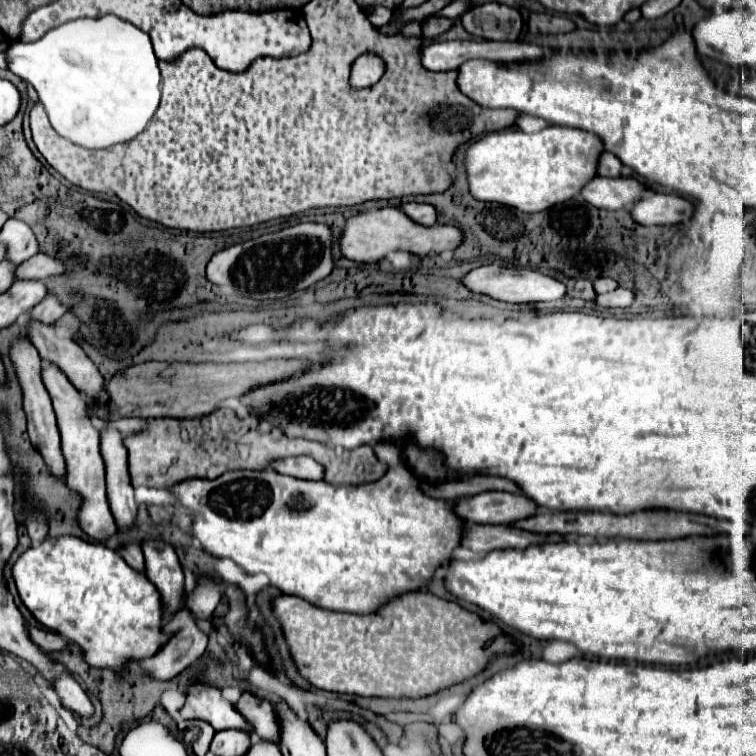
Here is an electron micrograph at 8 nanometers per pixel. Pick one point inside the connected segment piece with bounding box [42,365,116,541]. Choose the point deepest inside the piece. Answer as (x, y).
(80, 441)

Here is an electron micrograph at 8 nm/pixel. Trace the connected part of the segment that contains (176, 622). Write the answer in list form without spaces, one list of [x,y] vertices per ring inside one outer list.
[[[184,609],[166,621],[162,633],[172,635],[168,643],[162,645],[152,657],[140,659],[138,663],[148,677],[156,681],[170,681],[206,651],[208,637],[196,627],[190,613]]]

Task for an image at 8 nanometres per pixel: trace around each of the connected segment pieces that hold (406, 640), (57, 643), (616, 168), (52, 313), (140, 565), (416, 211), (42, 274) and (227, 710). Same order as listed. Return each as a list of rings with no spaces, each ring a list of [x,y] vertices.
[[[424,591],[396,595],[394,599],[380,605],[378,611],[366,615],[318,609],[292,595],[278,595],[272,601],[272,607],[284,631],[286,645],[298,673],[310,685],[316,685],[324,691],[360,697],[424,697],[476,675],[486,667],[492,653],[508,653],[514,649],[514,645],[508,643],[508,637],[494,623],[484,623],[476,613],[462,609],[454,601],[444,601]]]
[[[28,625],[28,631],[30,631],[30,637],[32,637],[32,641],[38,645],[38,647],[42,647],[42,649],[46,649],[46,651],[62,651],[62,649],[66,649],[68,647],[68,641],[66,639],[62,639],[58,633],[54,633],[54,631],[48,631],[48,629],[38,629],[38,627],[30,627]]]
[[[602,153],[600,155],[600,161],[598,161],[598,167],[596,167],[596,175],[602,175],[602,177],[620,177],[620,159],[612,153]]]
[[[52,293],[52,295],[46,295],[46,297],[30,311],[30,315],[32,315],[34,319],[44,321],[44,323],[56,323],[56,319],[60,319],[66,311],[68,311],[68,305],[64,305],[64,303],[60,301],[60,297],[56,297],[56,293]]]
[[[128,545],[124,551],[122,551],[122,559],[138,573],[144,573],[144,555],[142,555],[142,549],[138,545]]]
[[[406,203],[404,213],[412,221],[416,221],[418,225],[424,225],[424,227],[430,227],[436,223],[436,209],[426,203]]]
[[[38,253],[32,259],[24,261],[20,269],[16,271],[18,279],[50,279],[68,273],[70,269],[56,257],[50,257],[46,253]]]
[[[210,687],[202,693],[188,693],[186,705],[182,707],[184,719],[202,719],[214,727],[214,731],[224,729],[240,729],[246,733],[254,733],[252,725],[242,717],[238,709],[234,709],[232,703],[222,699],[220,691]]]

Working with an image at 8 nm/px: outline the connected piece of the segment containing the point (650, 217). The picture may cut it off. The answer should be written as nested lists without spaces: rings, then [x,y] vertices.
[[[646,191],[632,205],[632,219],[640,225],[676,225],[692,217],[692,203],[678,195]]]

